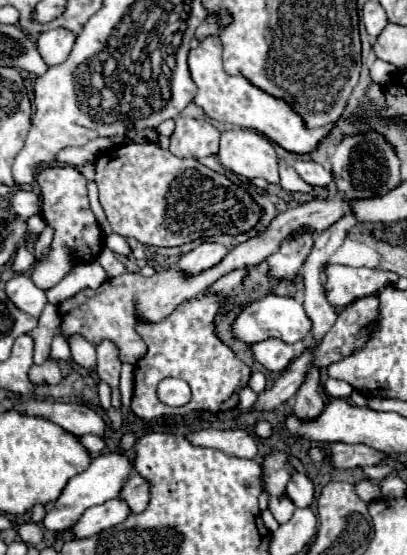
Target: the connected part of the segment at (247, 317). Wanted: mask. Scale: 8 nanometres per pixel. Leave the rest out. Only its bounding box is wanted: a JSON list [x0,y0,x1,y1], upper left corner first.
[232,294,312,344]

